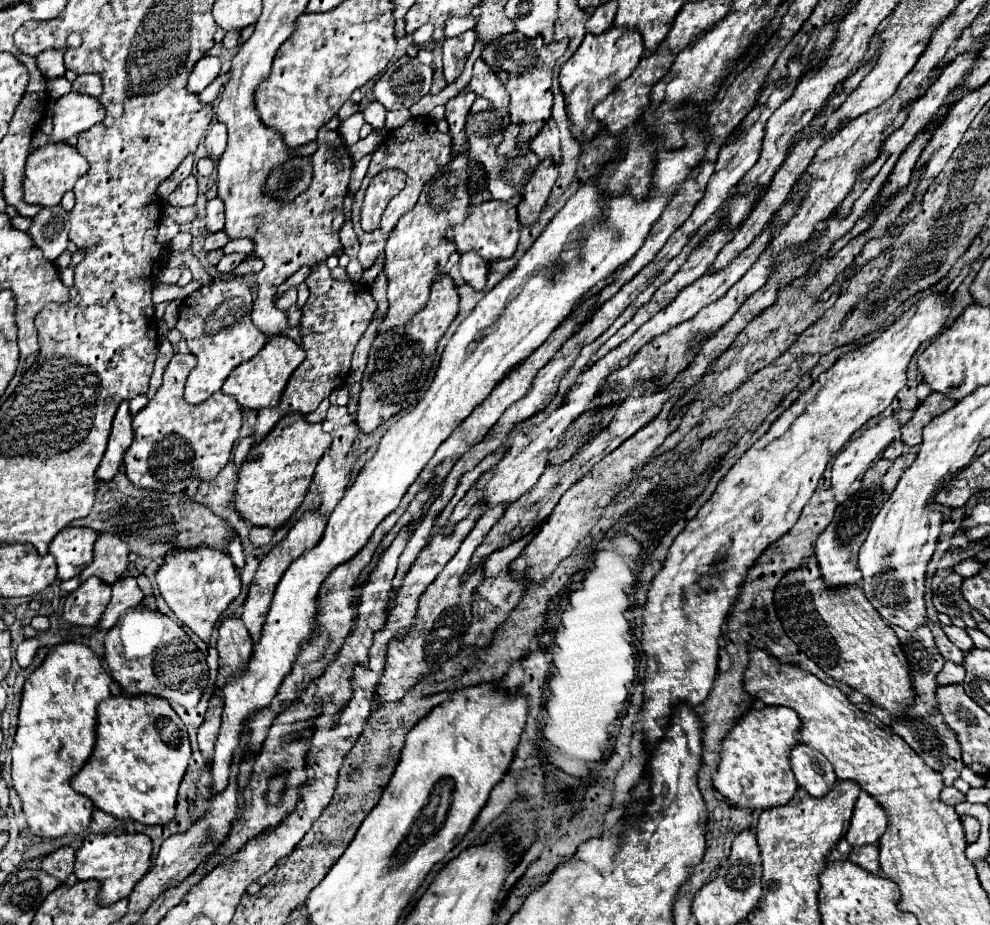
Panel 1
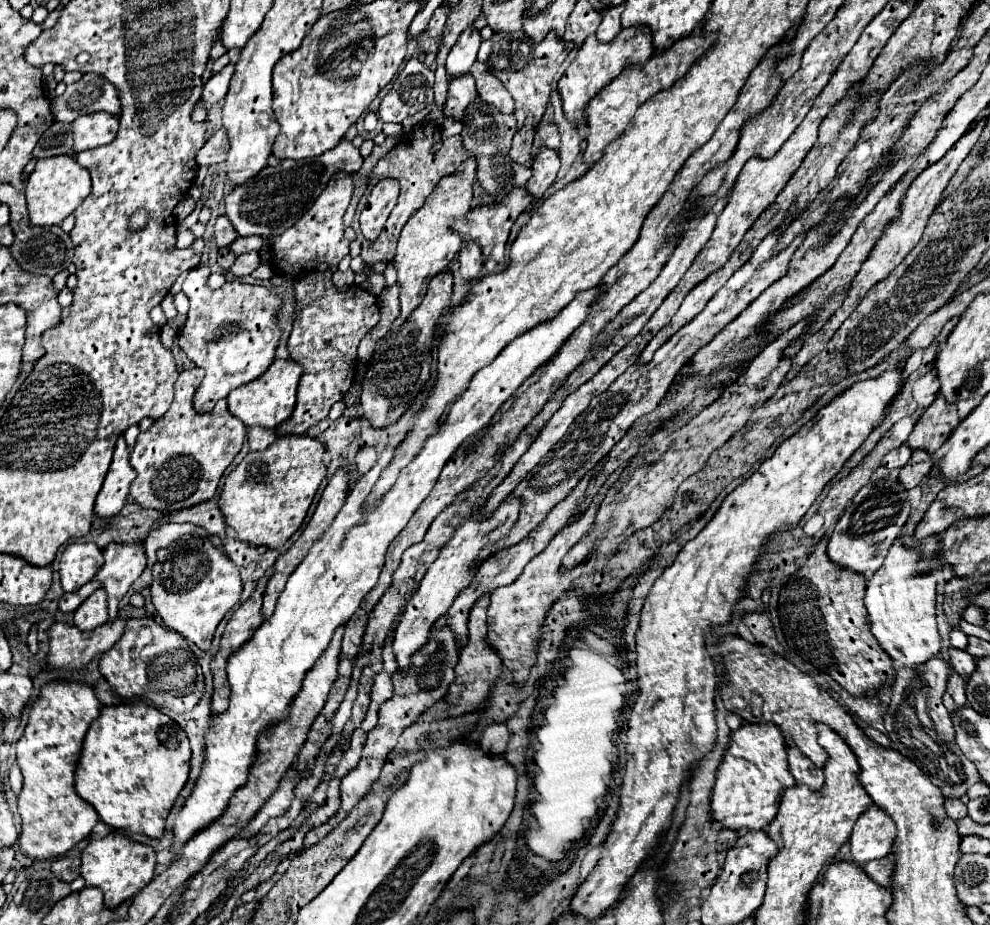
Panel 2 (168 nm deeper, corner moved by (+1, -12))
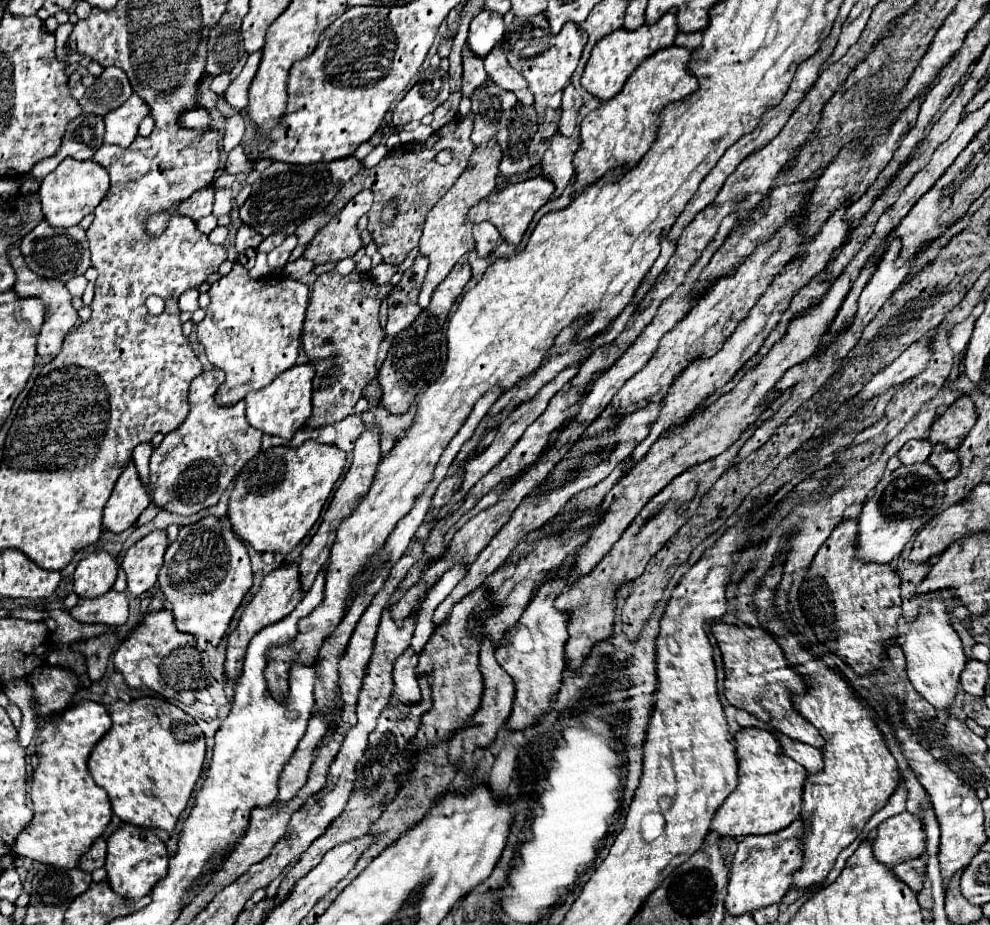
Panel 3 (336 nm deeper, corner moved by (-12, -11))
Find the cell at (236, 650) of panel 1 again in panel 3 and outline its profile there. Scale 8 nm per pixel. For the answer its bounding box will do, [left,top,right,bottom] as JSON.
[225,565,303,683]

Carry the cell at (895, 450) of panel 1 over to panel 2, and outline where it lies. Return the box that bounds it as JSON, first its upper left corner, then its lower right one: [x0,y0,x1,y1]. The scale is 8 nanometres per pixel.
[882,444,912,470]

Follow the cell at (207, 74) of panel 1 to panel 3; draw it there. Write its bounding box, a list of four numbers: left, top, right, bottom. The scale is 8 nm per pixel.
[225,51,261,109]

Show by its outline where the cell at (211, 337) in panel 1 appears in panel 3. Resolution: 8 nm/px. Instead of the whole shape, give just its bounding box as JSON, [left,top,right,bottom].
[197,263,309,407]

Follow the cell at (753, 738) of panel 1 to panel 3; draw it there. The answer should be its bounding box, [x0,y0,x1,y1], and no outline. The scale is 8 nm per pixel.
[711,729,807,837]

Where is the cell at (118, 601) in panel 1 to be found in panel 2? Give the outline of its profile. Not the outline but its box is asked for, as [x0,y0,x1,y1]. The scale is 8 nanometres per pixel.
[48,616,128,668]

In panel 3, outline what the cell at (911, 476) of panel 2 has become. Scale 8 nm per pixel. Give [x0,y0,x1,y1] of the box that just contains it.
[929,445,959,479]

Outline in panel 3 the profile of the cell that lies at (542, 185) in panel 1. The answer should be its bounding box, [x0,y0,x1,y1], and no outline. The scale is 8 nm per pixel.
[541,133,581,197]

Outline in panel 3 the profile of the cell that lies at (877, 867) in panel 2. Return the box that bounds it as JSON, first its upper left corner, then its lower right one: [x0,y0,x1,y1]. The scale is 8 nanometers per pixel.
[893,857,927,893]

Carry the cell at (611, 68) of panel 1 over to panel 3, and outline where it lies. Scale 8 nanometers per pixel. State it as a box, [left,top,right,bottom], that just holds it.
[581,13,679,101]

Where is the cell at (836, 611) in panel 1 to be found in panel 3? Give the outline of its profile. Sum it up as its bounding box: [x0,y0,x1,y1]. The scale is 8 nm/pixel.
[801,519,901,675]

